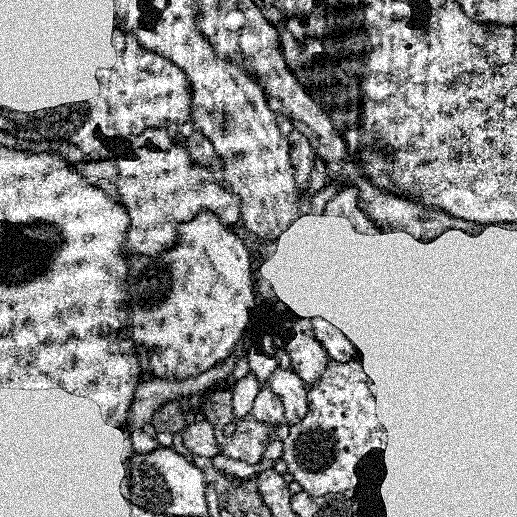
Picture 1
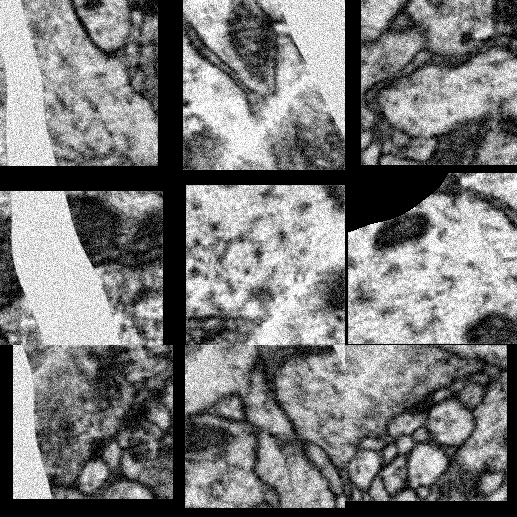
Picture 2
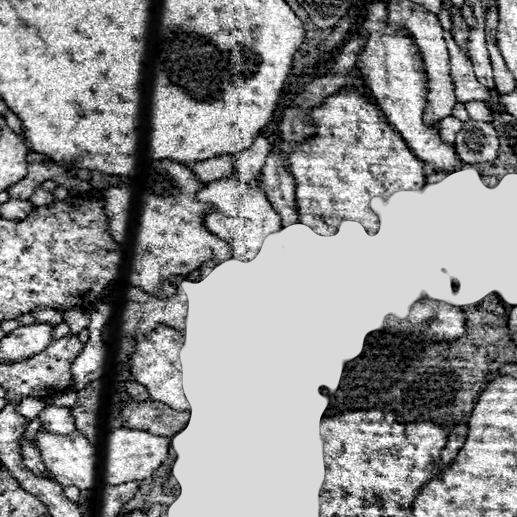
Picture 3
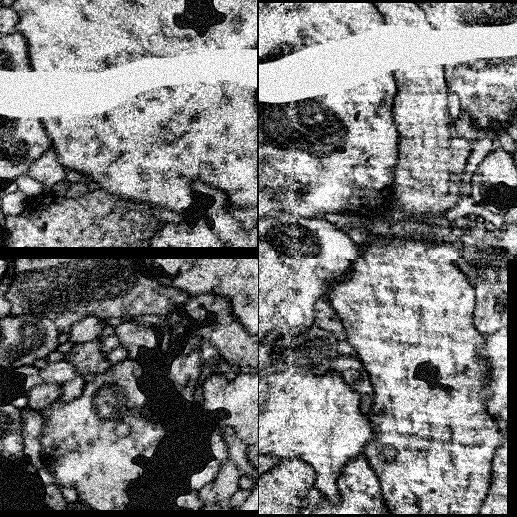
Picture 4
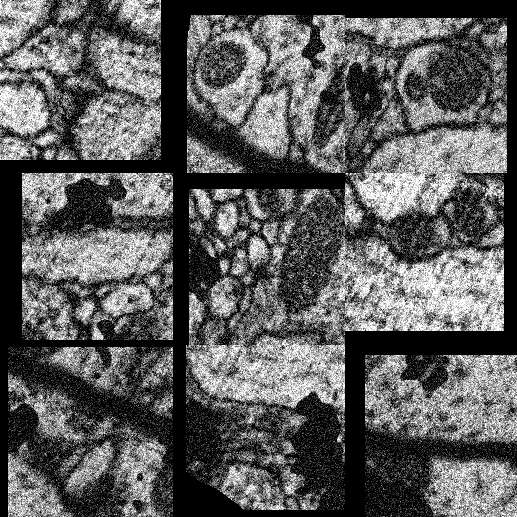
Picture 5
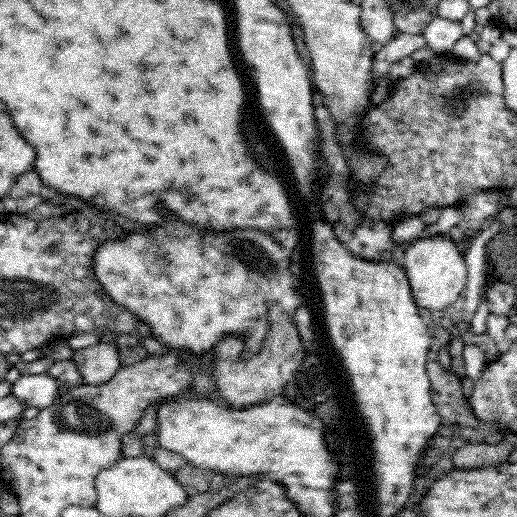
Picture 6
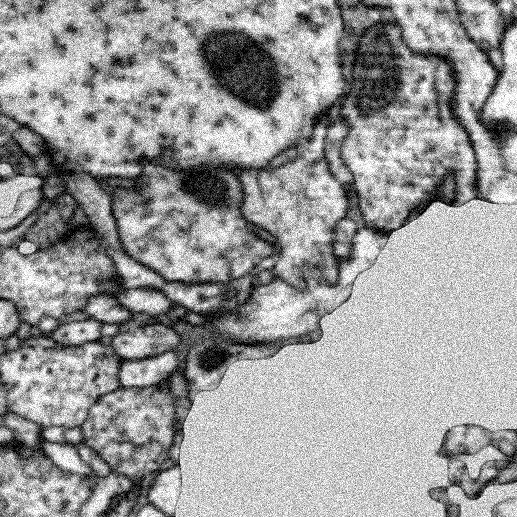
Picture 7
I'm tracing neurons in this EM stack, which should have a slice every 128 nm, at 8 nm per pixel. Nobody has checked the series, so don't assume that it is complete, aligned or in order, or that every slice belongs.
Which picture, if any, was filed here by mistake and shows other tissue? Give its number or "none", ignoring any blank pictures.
none

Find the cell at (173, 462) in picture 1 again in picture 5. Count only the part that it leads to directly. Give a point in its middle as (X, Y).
(437, 84)

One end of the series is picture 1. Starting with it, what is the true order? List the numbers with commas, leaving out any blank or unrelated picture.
1, 7, 3, 2, 6, 5, 4

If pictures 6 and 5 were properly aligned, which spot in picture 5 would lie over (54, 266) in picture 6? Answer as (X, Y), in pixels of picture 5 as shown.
(331, 291)

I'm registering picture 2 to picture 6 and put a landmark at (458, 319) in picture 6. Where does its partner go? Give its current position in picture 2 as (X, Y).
(139, 35)

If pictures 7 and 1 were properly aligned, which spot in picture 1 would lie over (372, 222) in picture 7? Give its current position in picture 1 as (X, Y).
(197, 113)

